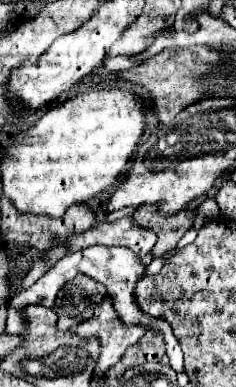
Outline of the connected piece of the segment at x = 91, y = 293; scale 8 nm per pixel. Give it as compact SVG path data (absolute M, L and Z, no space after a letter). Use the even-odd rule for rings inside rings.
M78 274L70 282L66 282L52 306L58 316L56 328L72 330L80 322L92 318L94 308L100 306L100 298L104 298L104 294L104 286L86 274Z

